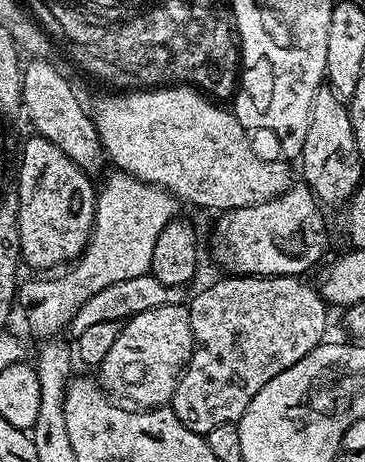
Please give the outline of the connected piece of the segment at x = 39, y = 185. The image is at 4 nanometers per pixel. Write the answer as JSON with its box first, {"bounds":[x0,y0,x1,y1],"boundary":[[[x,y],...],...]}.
{"bounds":[17,134,97,270],"boundary":[[[36,134],[30,135],[30,140],[21,148],[21,169],[17,172],[17,205],[19,206],[19,246],[21,259],[33,270],[57,270],[77,259],[89,244],[95,222],[97,209],[97,194],[95,184],[92,184],[90,173],[85,172],[59,146],[47,142],[47,138]]]}

